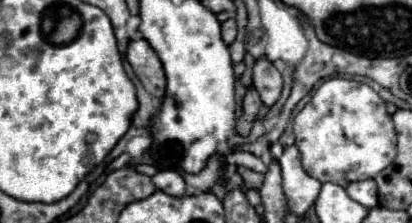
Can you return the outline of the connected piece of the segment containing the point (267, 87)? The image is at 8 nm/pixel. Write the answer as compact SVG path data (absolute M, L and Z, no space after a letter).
M265 58L255 60L253 66L253 88L259 92L263 104L267 108L271 108L279 96L281 96L281 88L283 88L283 78L279 74L279 70Z

